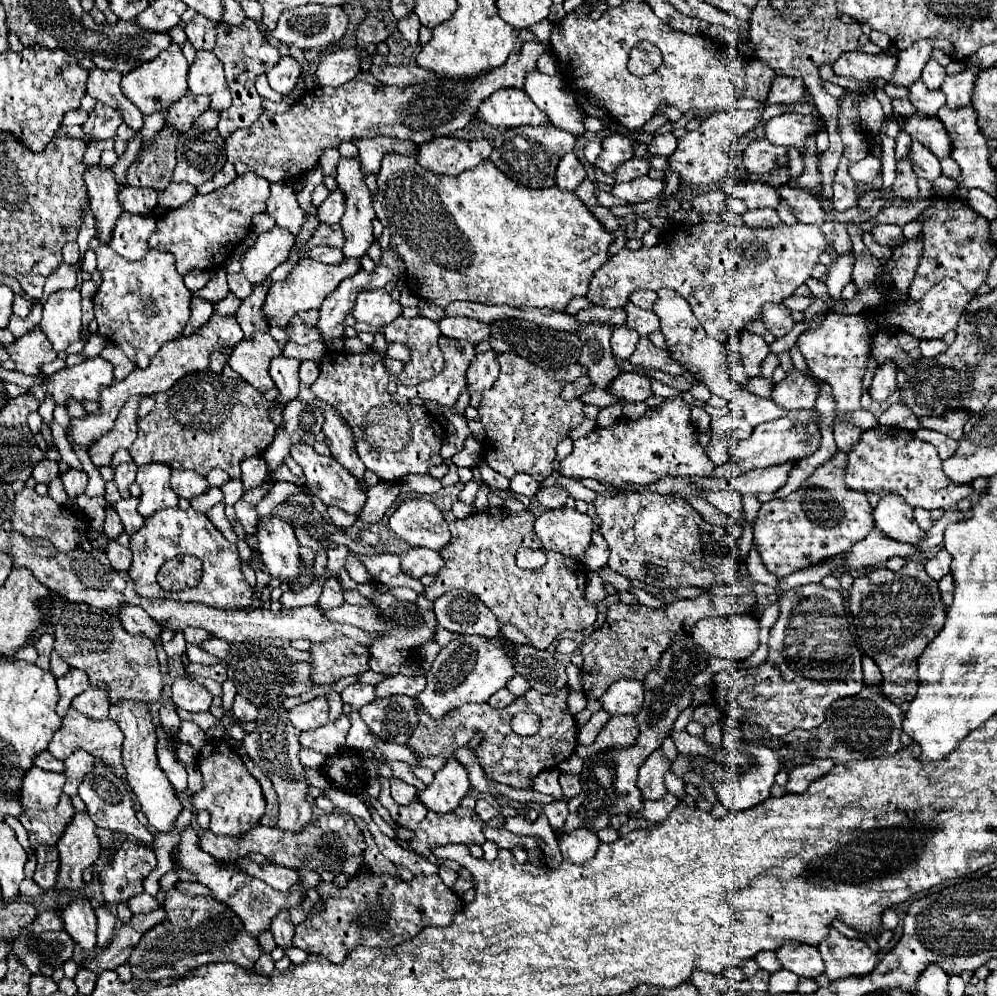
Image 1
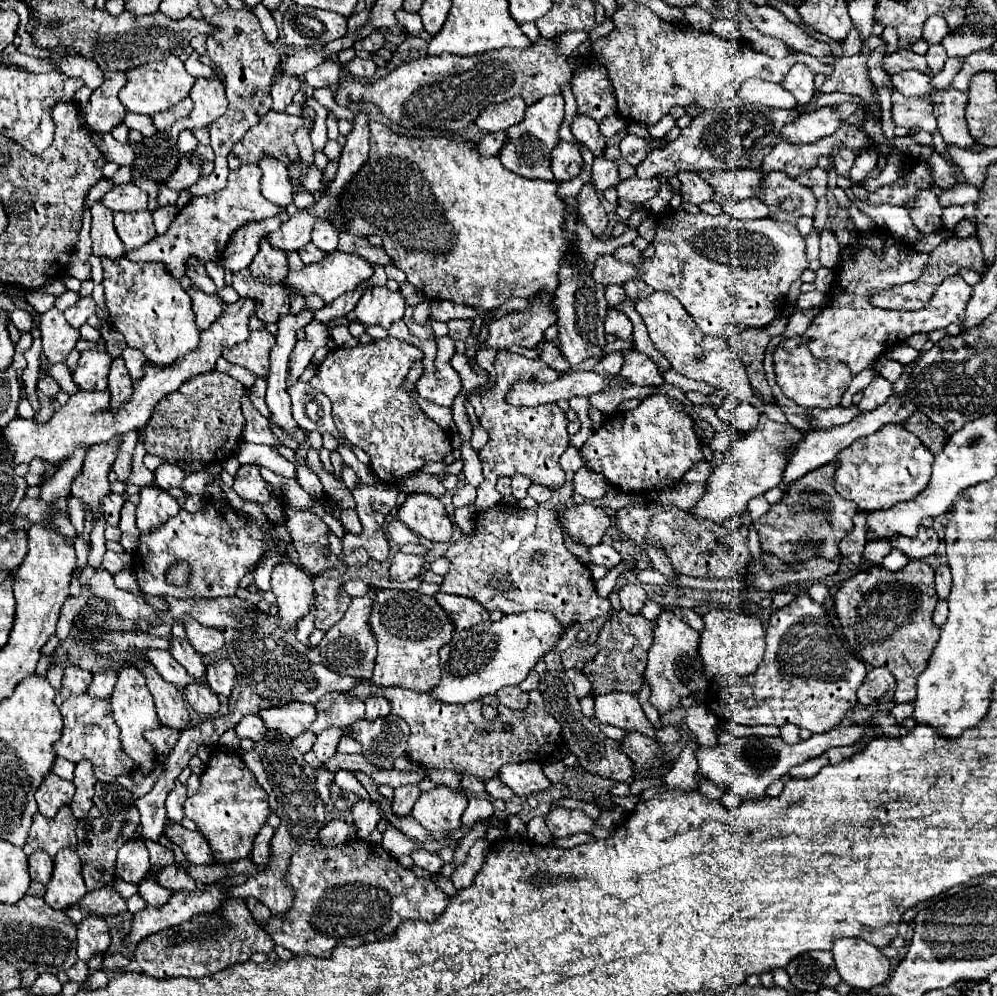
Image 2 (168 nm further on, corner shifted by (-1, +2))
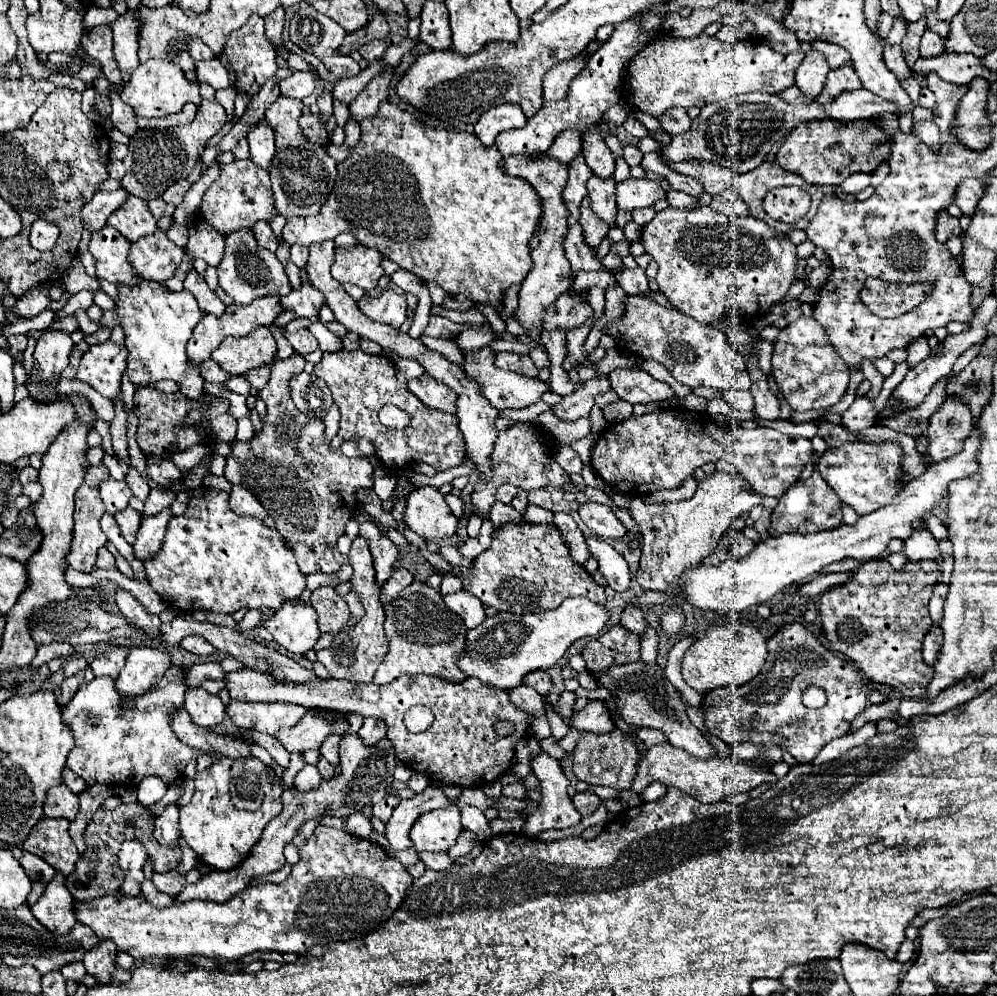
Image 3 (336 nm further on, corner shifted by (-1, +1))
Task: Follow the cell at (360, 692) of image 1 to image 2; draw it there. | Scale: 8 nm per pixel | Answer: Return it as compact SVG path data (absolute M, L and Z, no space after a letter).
M327 693L315 705L315 709L317 709L317 719L307 729L313 735L319 735L329 727L345 731L347 727L353 725L353 721L365 719L365 703L361 703L359 699L351 701L343 693Z

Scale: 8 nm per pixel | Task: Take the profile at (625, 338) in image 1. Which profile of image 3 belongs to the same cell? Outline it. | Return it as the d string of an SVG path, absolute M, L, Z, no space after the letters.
M597 376L593 380L583 382L573 394L567 394L557 406L553 406L553 412L561 420L579 420L587 416L595 404L595 396L609 392L611 382L607 376Z

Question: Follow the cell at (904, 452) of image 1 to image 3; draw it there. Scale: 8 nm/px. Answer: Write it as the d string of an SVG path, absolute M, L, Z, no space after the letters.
M851 442L843 444L839 448L829 448L827 454L821 456L821 462L817 462L817 470L823 476L823 480L835 490L839 500L843 504L849 504L855 508L859 516L871 514L873 510L879 510L887 506L893 496L901 492L903 486L903 468L901 468L903 448L899 442Z

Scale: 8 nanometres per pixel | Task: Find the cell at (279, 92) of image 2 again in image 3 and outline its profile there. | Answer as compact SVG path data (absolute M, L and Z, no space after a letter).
M279 94L279 98L267 108L265 120L275 130L275 158L269 168L269 176L273 182L273 196L277 202L277 210L285 218L293 216L311 216L321 210L325 198L331 194L335 176L337 176L337 162L329 158L325 150L315 150L313 144L307 144L301 136L301 128L297 124L303 110L303 102L297 98L289 98Z

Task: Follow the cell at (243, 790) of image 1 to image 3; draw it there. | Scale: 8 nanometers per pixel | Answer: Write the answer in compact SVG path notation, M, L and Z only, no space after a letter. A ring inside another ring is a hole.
M225 756L221 760L215 760L207 770L195 774L195 794L187 806L179 808L181 836L187 846L197 852L197 858L201 862L217 870L231 870L249 854L249 850L261 838L261 832L269 824L269 820L281 812L281 792L283 790L279 788L279 779L275 777L271 781L267 777L266 765L259 758L249 756L231 760ZM243 772L260 775L260 785L265 798L261 808L255 812L237 810L229 798L229 780Z

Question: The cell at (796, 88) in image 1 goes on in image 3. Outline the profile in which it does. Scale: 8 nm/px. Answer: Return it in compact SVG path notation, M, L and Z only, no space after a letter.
M811 50L801 66L795 72L795 86L807 96L807 98L817 98L821 94L821 88L825 86L825 78L829 72L829 64L823 54Z

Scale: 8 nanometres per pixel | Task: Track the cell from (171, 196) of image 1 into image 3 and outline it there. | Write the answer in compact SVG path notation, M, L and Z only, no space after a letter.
M157 198L157 200L151 200L151 202L149 202L149 210L151 210L153 216L159 220L161 216L171 216L173 210L175 210L175 206L169 204L169 202L165 202L163 198Z

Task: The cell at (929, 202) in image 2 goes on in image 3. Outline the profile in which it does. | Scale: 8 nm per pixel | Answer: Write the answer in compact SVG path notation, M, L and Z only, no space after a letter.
M945 210L939 212L939 216L935 218L935 238L939 242L945 242L951 236L961 236L961 228L959 228L959 220L949 216Z

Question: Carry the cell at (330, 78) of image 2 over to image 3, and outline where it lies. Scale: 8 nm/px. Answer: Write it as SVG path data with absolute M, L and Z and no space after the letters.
M295 72L293 76L281 80L281 94L289 94L291 98L307 98L309 94L315 92L315 86L319 82L319 72Z

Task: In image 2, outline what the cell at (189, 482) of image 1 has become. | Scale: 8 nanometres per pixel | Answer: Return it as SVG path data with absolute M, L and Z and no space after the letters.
M163 463L153 473L155 473L155 485L161 489L179 487L181 481L185 479L185 473L177 465L169 465L169 463Z

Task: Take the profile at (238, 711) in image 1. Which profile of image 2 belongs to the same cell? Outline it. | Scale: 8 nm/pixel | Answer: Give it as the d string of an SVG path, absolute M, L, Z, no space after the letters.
M249 715L249 717L241 719L241 723L235 727L235 731L239 737L247 737L251 741L261 741L267 733L263 721L257 715Z

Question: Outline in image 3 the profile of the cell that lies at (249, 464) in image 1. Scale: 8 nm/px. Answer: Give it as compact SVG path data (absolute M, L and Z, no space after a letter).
M243 484L231 488L229 506L231 506L231 510L233 510L235 514L241 514L241 516L251 514L251 516L261 518L261 520L267 516L267 512L265 512L263 504L259 502L259 498L257 498L247 486L243 486Z

